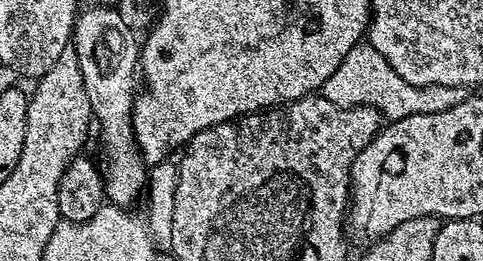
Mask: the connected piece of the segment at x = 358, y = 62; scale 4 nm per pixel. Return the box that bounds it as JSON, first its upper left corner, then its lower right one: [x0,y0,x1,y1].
[322,41,466,121]

